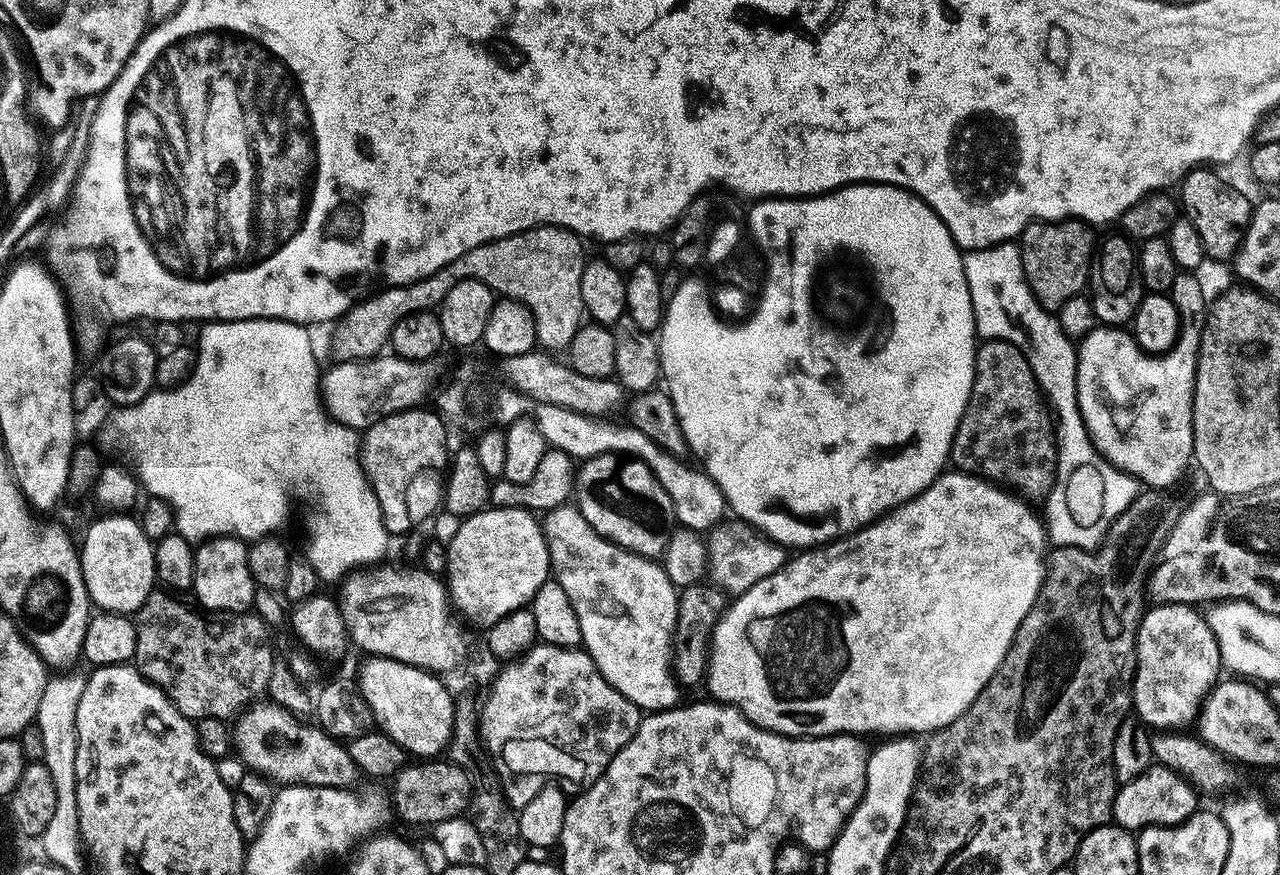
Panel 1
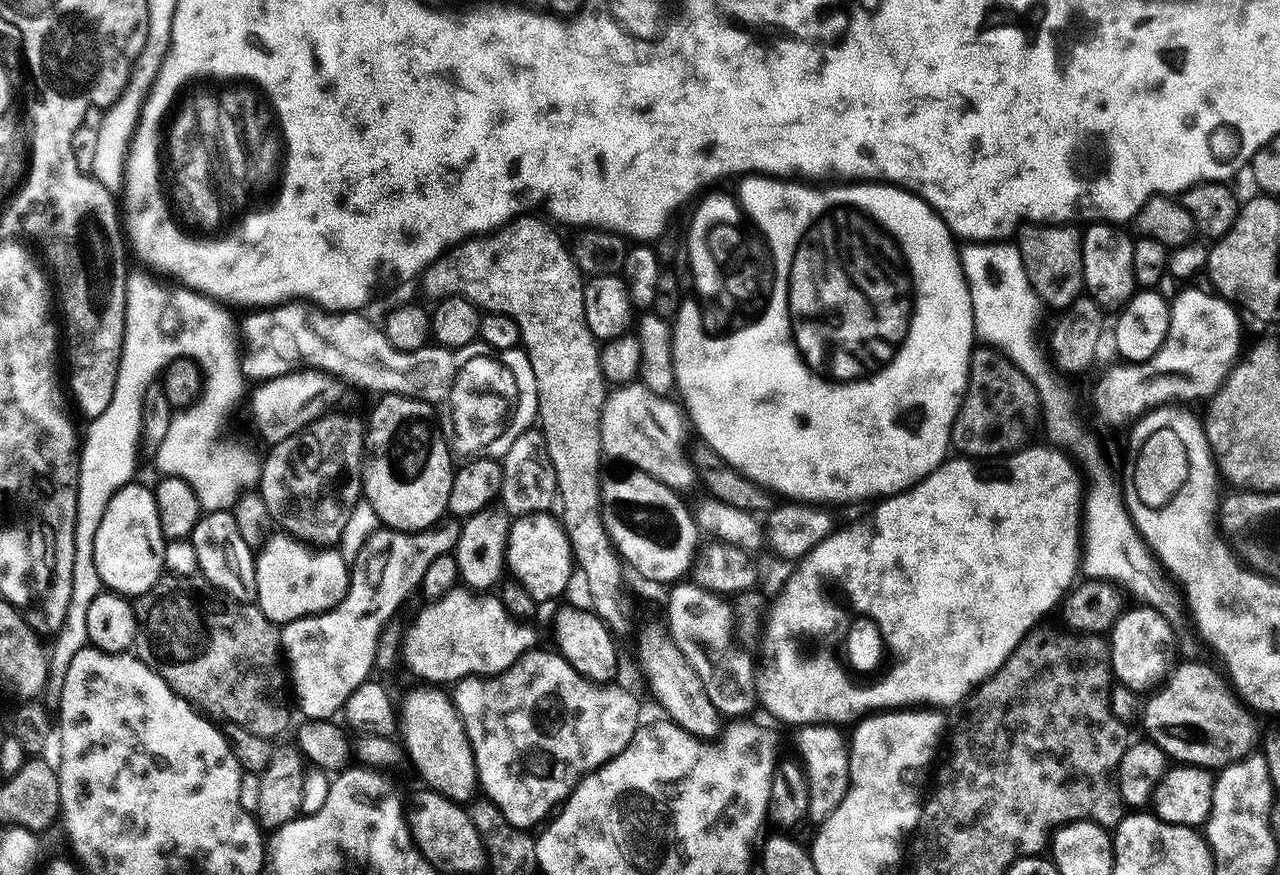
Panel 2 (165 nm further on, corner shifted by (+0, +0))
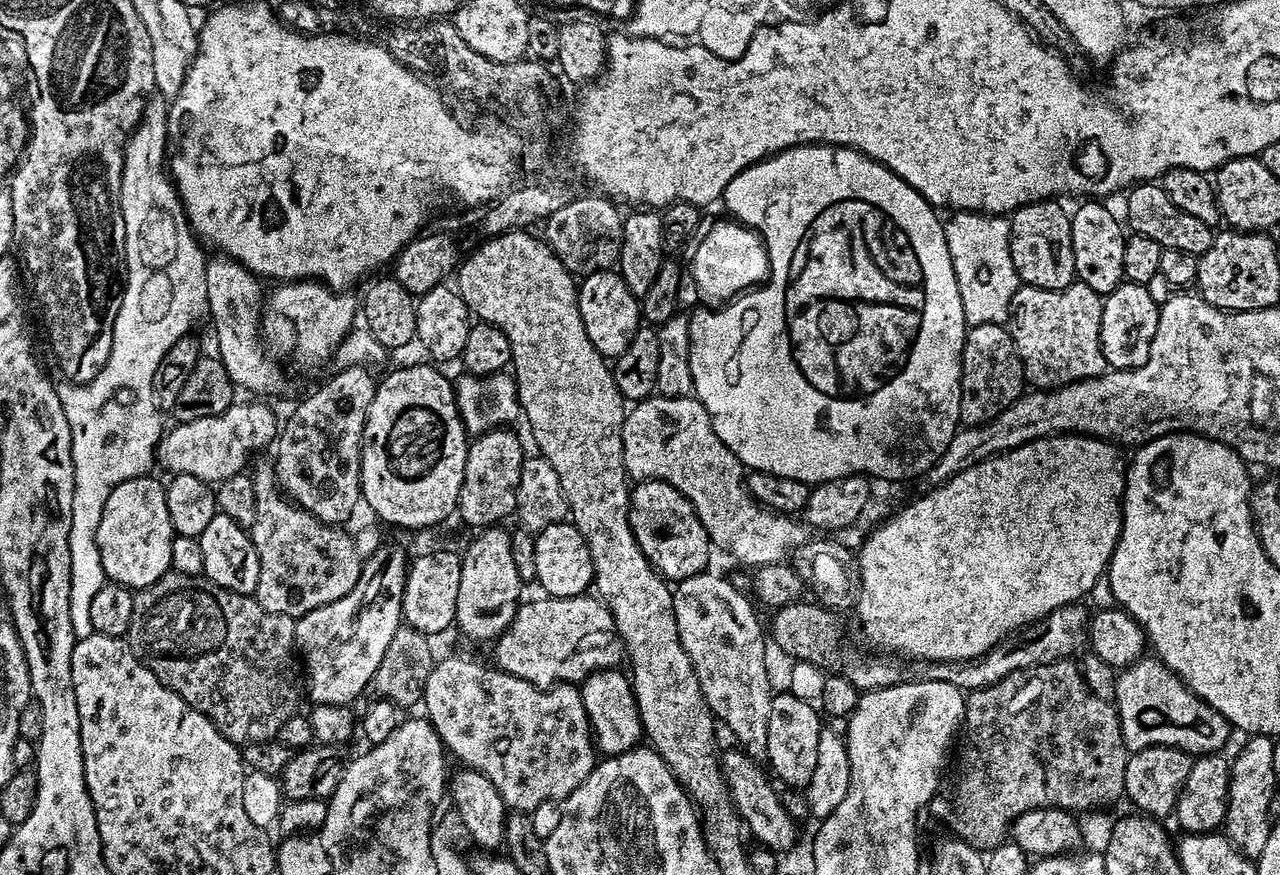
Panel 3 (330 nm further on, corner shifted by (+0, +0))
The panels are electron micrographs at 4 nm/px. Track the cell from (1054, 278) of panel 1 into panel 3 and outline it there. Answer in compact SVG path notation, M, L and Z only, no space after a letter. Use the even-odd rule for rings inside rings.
M1059 199L1039 200L1017 208L1010 216L1010 258L1021 285L1042 290L1062 290L1076 280L1074 266L1074 238L1069 209L1064 209Z

